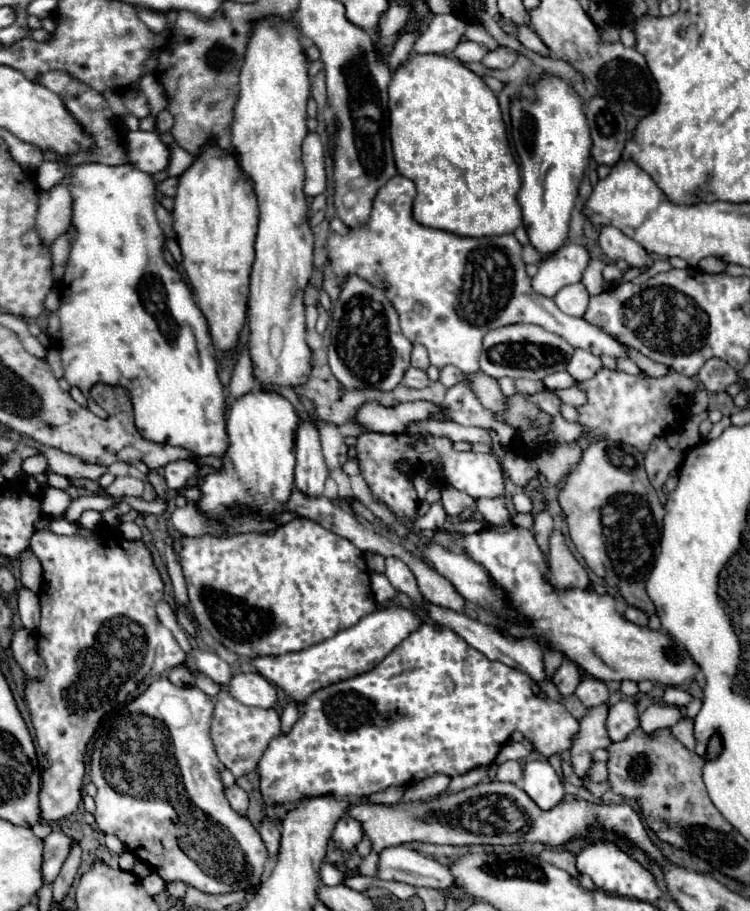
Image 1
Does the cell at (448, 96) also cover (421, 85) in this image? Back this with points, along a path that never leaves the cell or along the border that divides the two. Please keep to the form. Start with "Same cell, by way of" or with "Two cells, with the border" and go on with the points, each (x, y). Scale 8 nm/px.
Same cell, by way of (445, 93)

